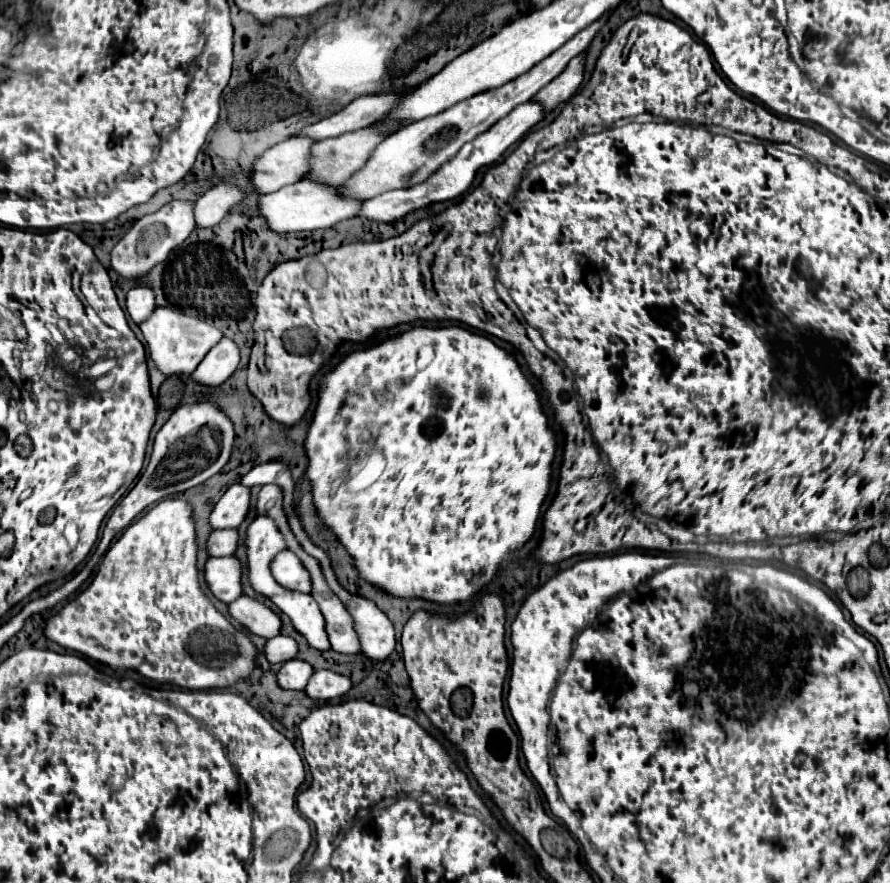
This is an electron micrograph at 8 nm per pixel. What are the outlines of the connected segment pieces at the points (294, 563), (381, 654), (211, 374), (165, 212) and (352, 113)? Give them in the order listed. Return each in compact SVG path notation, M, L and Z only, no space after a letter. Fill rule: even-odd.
M282 551L276 555L276 559L272 561L272 575L286 589L302 593L312 591L312 581L308 579L308 571L304 571L304 565L296 555L292 555L292 551Z
M316 545L310 555L316 557L316 559L320 559L320 565L322 565L322 569L324 569L326 581L330 583L332 591L342 599L342 603L346 605L346 609L348 609L350 615L354 617L354 625L356 625L356 631L358 631L360 643L362 643L362 653L364 653L366 657L370 657L370 659L386 659L386 657L394 651L394 647L396 647L396 633L394 633L392 621L384 615L384 611L382 611L372 599L362 597L362 595L354 595L354 593L350 593L348 589L344 589L344 587L338 583L336 573L334 573L334 569L332 569L332 565L330 565L330 557L324 553L324 549L320 549L320 547Z
M222 337L220 343L216 343L208 351L208 355L196 367L192 377L202 385L220 385L234 373L238 363L240 363L238 345L232 339Z
M170 201L156 213L144 215L140 221L136 221L136 225L118 241L118 245L112 249L112 267L122 277L144 277L156 263L162 263L168 253L194 231L194 227L194 201Z
M400 93L360 95L348 107L344 107L340 113L302 129L300 135L320 141L320 139L338 137L342 133L368 127L368 125L376 123L376 119L380 119L380 115L384 115L384 111L388 111L388 107L392 107L392 103L396 103L396 99L400 99Z

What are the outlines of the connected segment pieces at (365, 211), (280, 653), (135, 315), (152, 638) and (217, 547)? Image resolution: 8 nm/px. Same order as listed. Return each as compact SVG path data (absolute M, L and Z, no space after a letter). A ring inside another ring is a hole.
M534 99L528 103L520 103L516 107L516 111L510 111L504 119L500 119L500 123L496 123L496 127L490 127L488 131L484 131L484 135L476 137L472 143L466 143L456 153L456 159L450 159L448 163L444 163L444 167L440 167L440 171L436 171L436 175L432 175L432 179L428 179L426 183L416 183L416 187L408 187L408 189L400 189L400 191L388 191L384 195L368 199L362 205L360 215L366 219L388 223L388 221L396 221L396 219L404 217L406 213L410 213L414 209L422 209L434 201L448 201L448 199L462 195L472 185L472 179L480 167L488 167L488 165L496 163L510 145L520 141L522 135L526 135L542 119L544 119L544 105L542 103L536 103Z
M278 635L278 637L272 637L266 647L264 647L264 657L270 661L270 663L282 663L282 661L290 661L294 659L298 653L298 643L296 639L292 637L286 637L286 635Z
M136 285L128 291L126 309L134 323L142 323L152 313L154 307L156 307L156 301L154 301L154 291L150 285Z
M168 497L142 519L134 521L122 535L124 537L112 543L112 549L102 557L104 561L92 583L58 613L46 619L44 635L60 647L92 659L114 673L136 671L158 685L204 691L226 689L238 681L246 681L256 669L258 649L246 631L228 623L200 587L200 575L196 569L196 525L190 503Z
M224 529L224 531L212 531L208 539L208 553L212 557L224 557L234 555L238 549L238 531L236 529Z

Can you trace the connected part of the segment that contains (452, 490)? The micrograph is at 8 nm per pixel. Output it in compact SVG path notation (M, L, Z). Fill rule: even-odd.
M414 327L394 339L380 343L380 345L350 353L334 371L330 371L322 379L318 407L316 407L308 437L306 437L306 453L308 453L308 461L310 461L306 475L312 483L314 503L318 507L320 517L338 535L338 539L342 541L346 551L354 557L356 569L362 573L362 577L366 581L370 581L370 583L374 583L398 597L422 597L422 599L436 601L436 603L456 603L456 601L470 599L476 591L482 589L482 585L492 581L504 555L510 553L512 549L516 549L518 545L526 543L532 537L532 533L536 529L538 515L540 515L540 505L548 493L550 473L552 473L550 465L554 459L554 451L556 451L554 431L548 429L546 415L542 413L542 407L538 401L538 391L536 391L534 383L530 383L530 379L520 371L518 363L514 361L514 357L510 353L506 353L504 349L494 345L488 337L482 337L482 335L462 329L462 327L442 327L442 329ZM422 345L430 345L434 349L434 359L430 361L428 367L418 369L416 359L418 359L418 351ZM360 409L373 411L373 416L376 417L374 423L380 425L380 429L378 429L380 433L374 439L374 445L384 453L386 469L372 487L368 487L364 491L348 491L346 489L346 479L350 477L348 472L361 452L357 449L358 439L352 443L350 437L346 435L346 423L347 420L350 420L350 429L354 429L357 426L357 415L359 416Z

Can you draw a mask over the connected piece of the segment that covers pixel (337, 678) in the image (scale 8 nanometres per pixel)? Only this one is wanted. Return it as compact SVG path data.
M320 669L316 671L308 685L306 685L306 693L312 699L334 699L334 697L342 697L352 689L352 681L346 675L328 671L328 669Z

